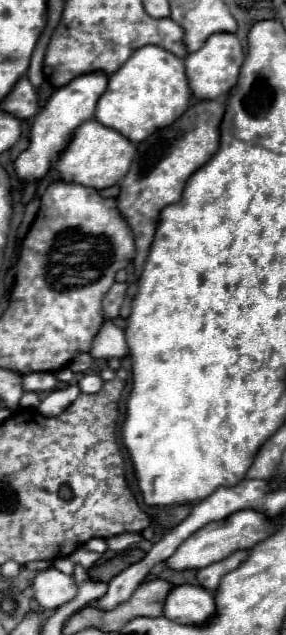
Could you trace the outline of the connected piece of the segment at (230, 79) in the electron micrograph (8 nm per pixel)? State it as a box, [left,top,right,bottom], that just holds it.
[185,33,245,101]

